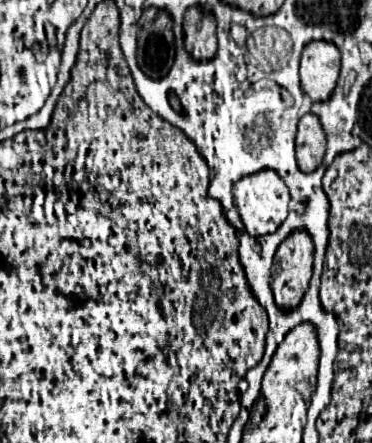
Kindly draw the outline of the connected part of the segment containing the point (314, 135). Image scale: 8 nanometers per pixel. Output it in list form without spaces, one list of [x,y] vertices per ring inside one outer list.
[[[307,113],[299,119],[297,131],[297,165],[303,173],[315,171],[325,155],[325,133],[319,119],[313,113]]]

